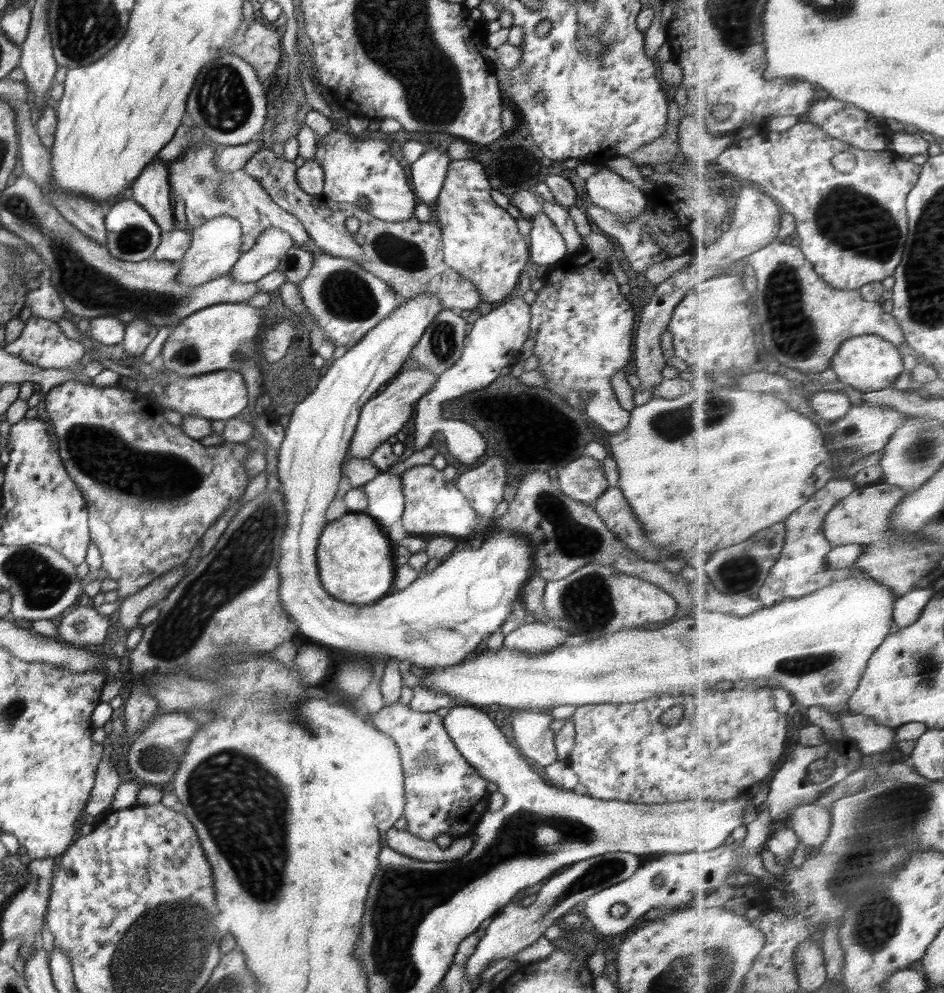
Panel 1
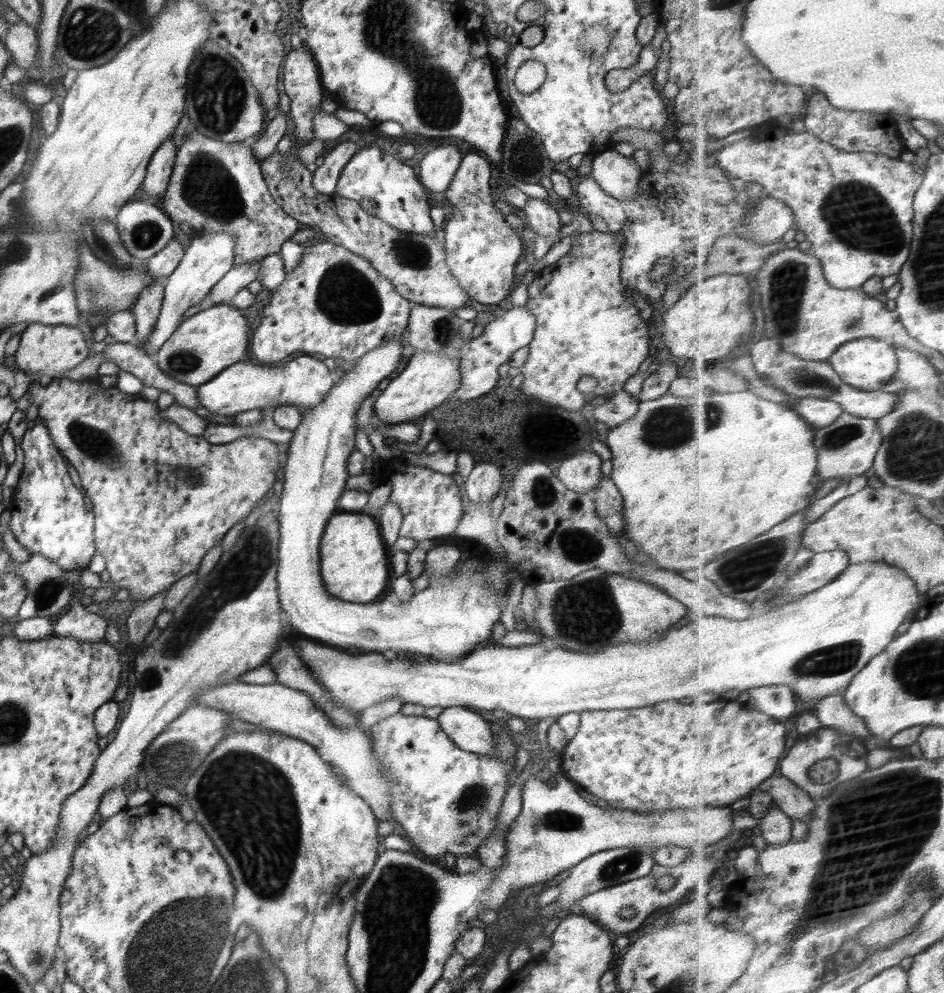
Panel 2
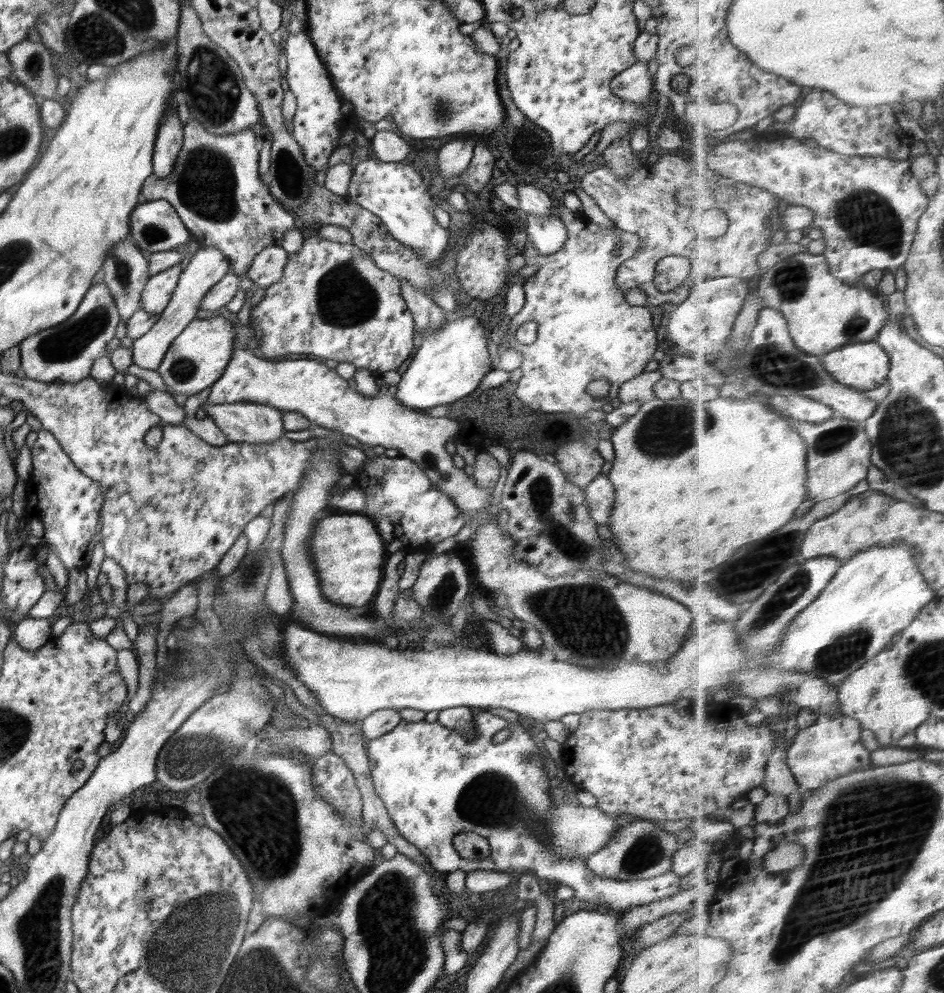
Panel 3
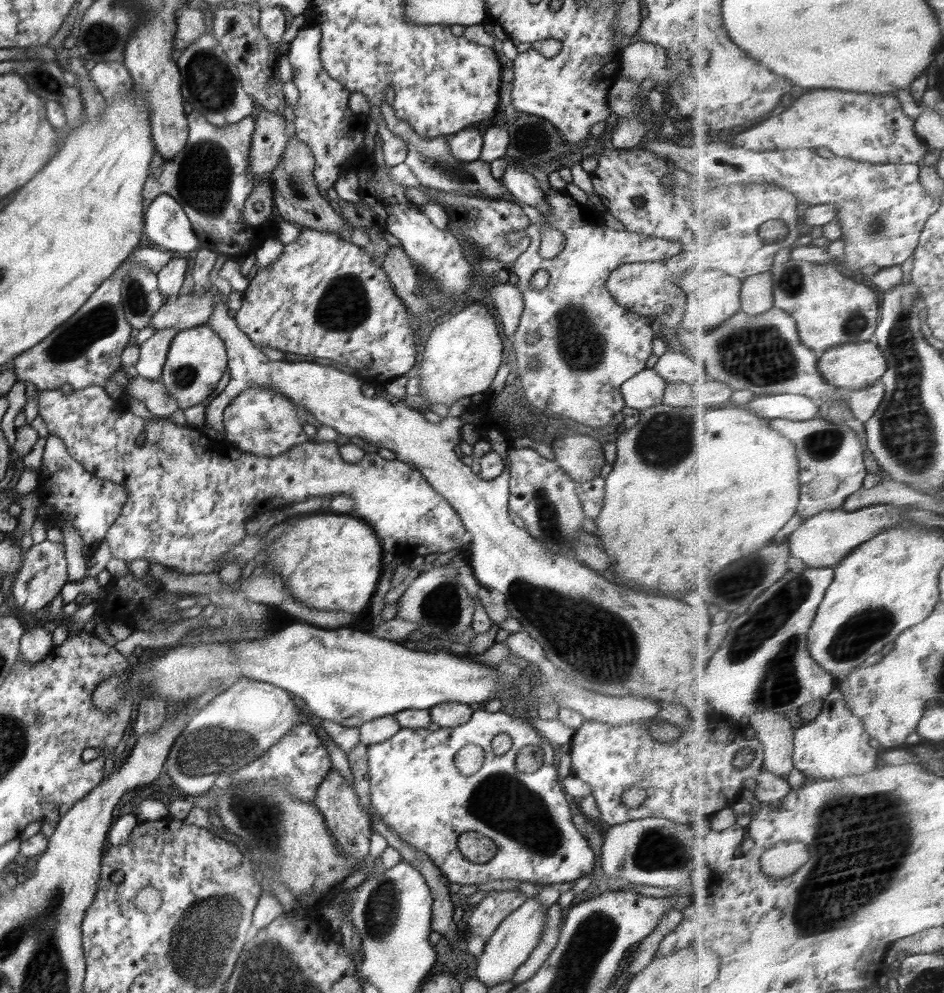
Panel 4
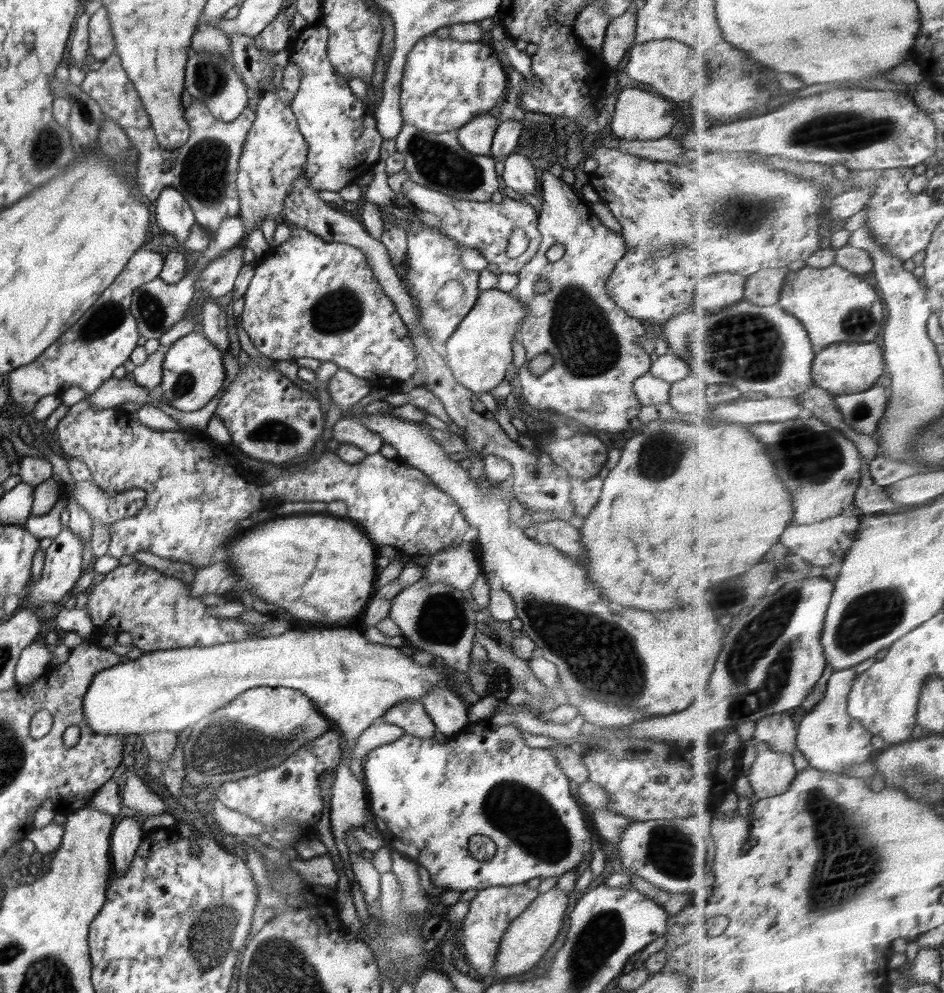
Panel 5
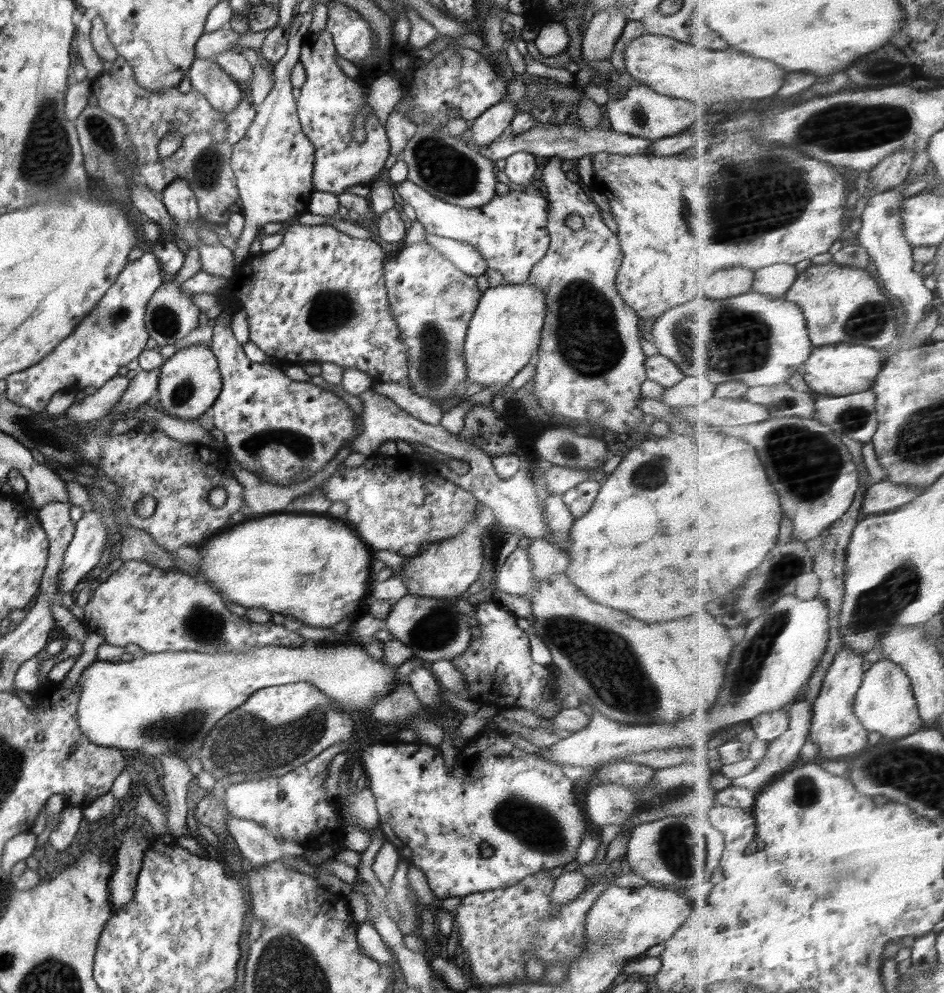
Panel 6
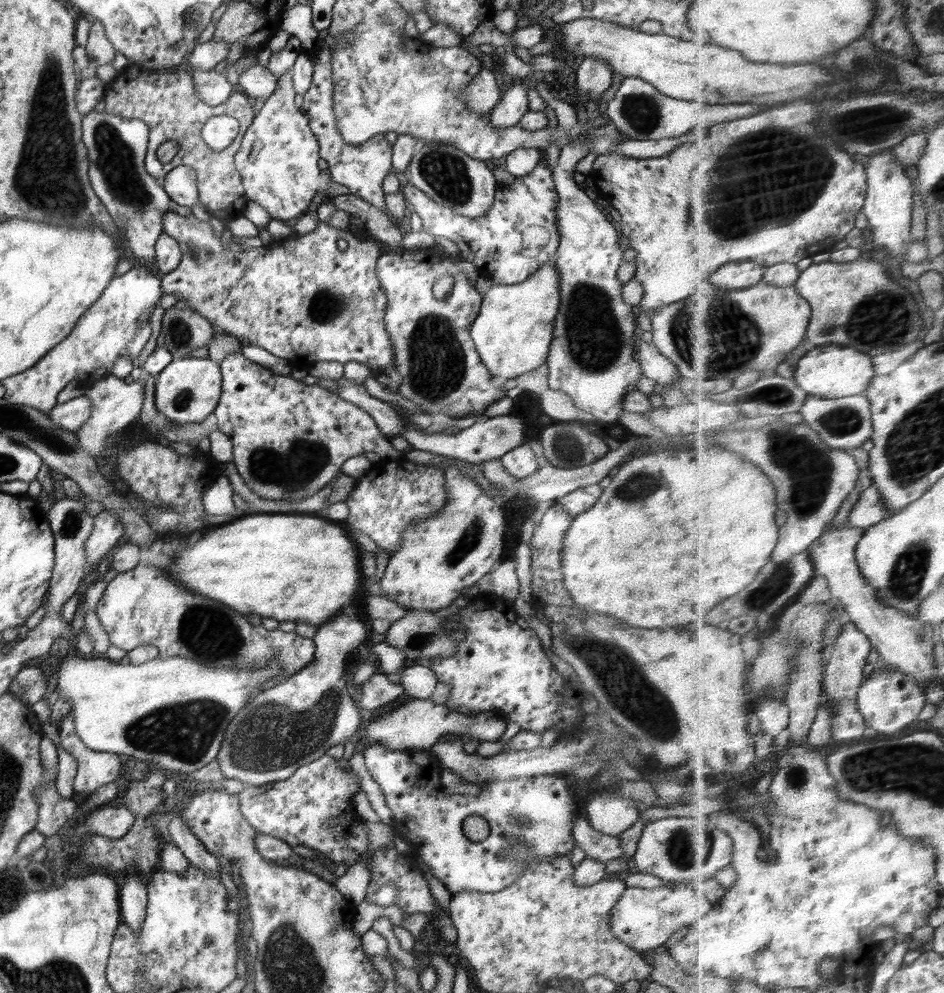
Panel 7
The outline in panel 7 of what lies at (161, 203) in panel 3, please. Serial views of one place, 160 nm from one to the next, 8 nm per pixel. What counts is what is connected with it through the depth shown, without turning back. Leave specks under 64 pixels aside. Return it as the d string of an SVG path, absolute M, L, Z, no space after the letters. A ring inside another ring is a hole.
M180 165L166 174L164 190L174 203L189 209L199 200L196 171L192 167Z

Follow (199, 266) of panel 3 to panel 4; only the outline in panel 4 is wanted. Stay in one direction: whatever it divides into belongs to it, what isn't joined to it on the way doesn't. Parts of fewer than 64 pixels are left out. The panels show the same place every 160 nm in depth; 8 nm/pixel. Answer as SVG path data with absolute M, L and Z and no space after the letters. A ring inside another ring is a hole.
M158 329L150 339L139 345L139 359L135 364L136 372L150 381L160 381L171 340L178 329Z

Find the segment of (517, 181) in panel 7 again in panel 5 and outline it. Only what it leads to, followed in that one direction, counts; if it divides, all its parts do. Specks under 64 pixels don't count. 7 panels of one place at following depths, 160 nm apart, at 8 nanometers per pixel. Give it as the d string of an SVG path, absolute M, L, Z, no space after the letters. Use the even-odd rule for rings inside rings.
M410 179L402 184L404 198L408 200L415 211L432 212L440 218L441 225L438 232L454 239L458 244L472 248L480 252L488 263L498 266L498 273L518 275L524 265L532 260L538 251L541 243L541 232L538 230L538 215L534 207L528 201L521 201L520 198L506 198L499 204L493 201L478 202L477 200L456 200L447 194L442 194L437 190L430 190L422 184L412 182ZM520 228L529 238L528 250L522 253L519 258L508 258L506 248L508 238L512 230Z

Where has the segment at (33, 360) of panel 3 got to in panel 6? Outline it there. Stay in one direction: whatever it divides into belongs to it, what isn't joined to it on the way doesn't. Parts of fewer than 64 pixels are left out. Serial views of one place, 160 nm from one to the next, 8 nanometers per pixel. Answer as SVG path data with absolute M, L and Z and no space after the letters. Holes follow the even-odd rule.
M142 252L139 257L134 262L128 262L96 308L50 354L39 363L5 378L7 389L4 396L8 400L32 409L32 412L44 412L47 402L58 390L73 384L82 388L94 386L98 390L110 378L118 375L119 368L139 357L149 338L144 327L144 313L152 294L162 285L165 276L153 253Z

